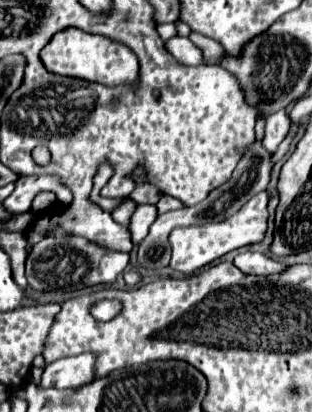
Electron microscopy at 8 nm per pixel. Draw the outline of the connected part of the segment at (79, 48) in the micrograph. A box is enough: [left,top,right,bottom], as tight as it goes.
[41,29,139,85]

